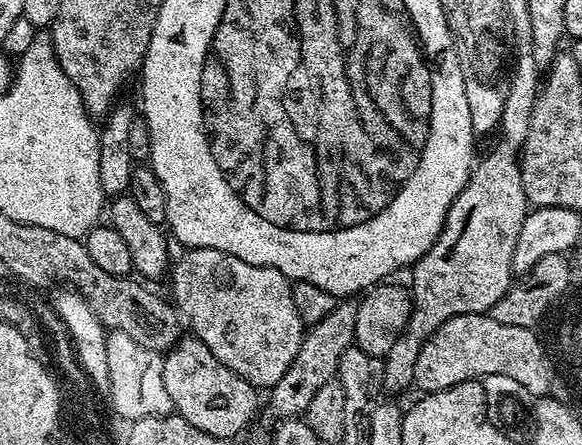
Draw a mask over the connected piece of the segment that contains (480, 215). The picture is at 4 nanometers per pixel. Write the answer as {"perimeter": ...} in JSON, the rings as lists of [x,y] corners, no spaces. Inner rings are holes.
{"perimeter":[[[510,41],[510,76],[506,81],[508,94],[502,111],[502,119],[498,126],[501,145],[492,149],[489,157],[475,162],[472,174],[468,176],[466,187],[454,199],[450,211],[444,220],[442,231],[436,242],[411,266],[412,285],[410,296],[412,310],[408,316],[406,327],[394,343],[390,343],[390,351],[384,356],[384,388],[388,395],[400,393],[403,389],[412,389],[415,386],[414,367],[418,363],[418,351],[428,341],[428,338],[450,319],[467,313],[488,313],[502,295],[508,293],[512,286],[514,274],[512,260],[514,259],[514,243],[518,243],[518,234],[522,232],[522,223],[527,219],[530,206],[526,195],[522,191],[522,175],[520,174],[520,152],[524,149],[526,135],[530,135],[530,119],[536,96],[542,87],[542,69],[534,63],[534,47],[530,43]]]}

